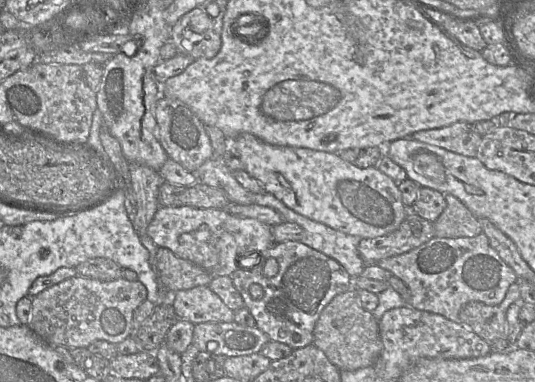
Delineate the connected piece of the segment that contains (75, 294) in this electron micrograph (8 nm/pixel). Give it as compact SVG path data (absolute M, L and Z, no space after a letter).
M79 275L64 280L32 297L29 328L51 346L64 346L68 349L88 348L97 340L119 344L133 333L133 313L147 299L147 289L139 281L119 279L103 282Z

